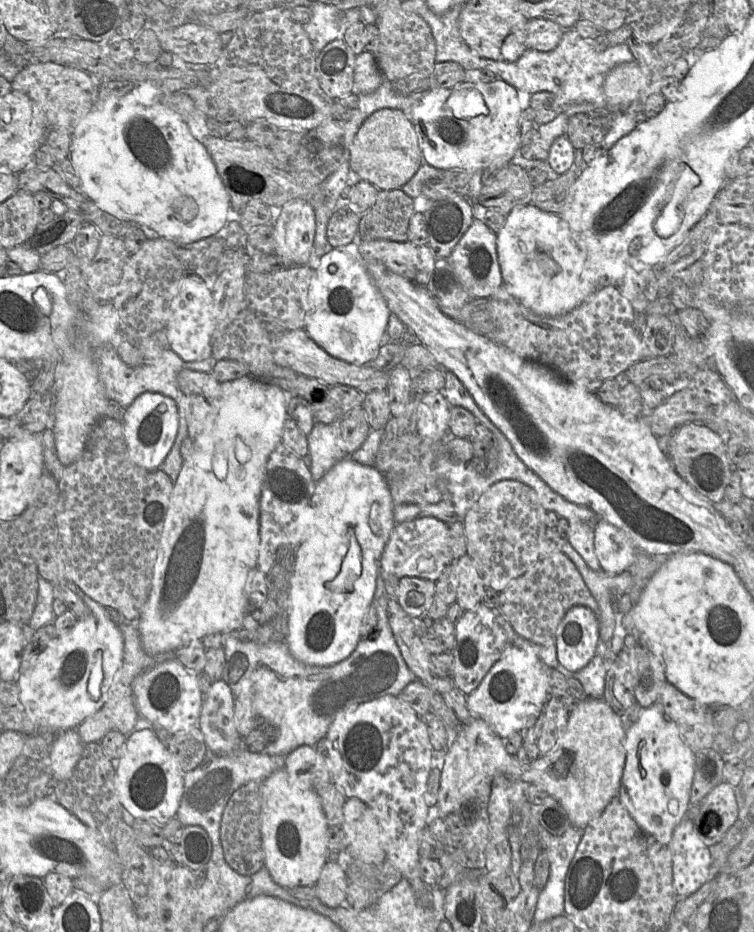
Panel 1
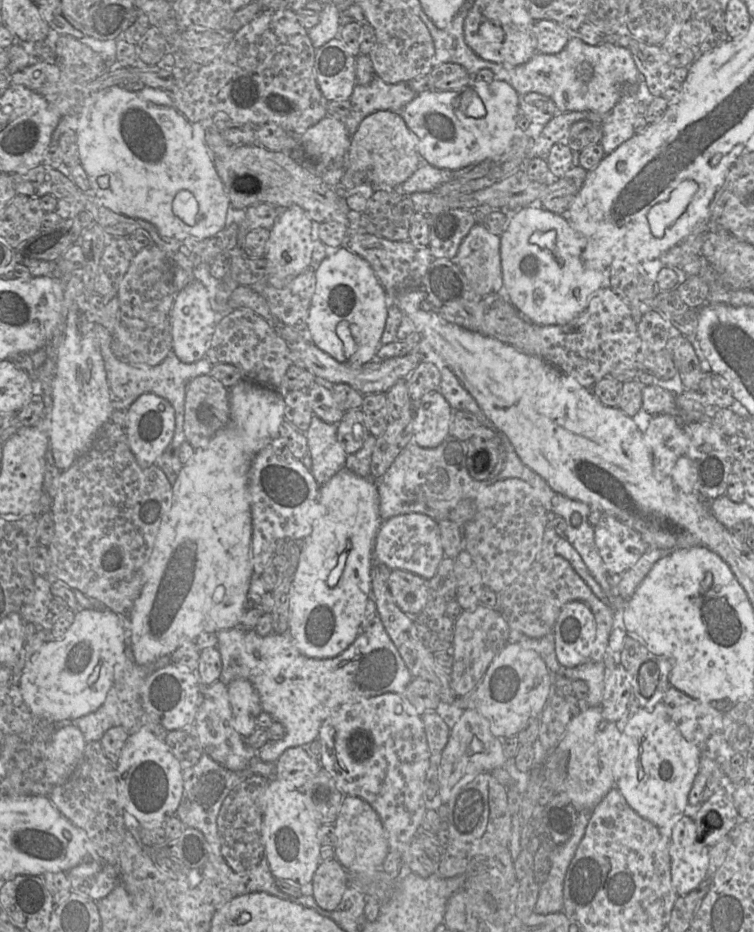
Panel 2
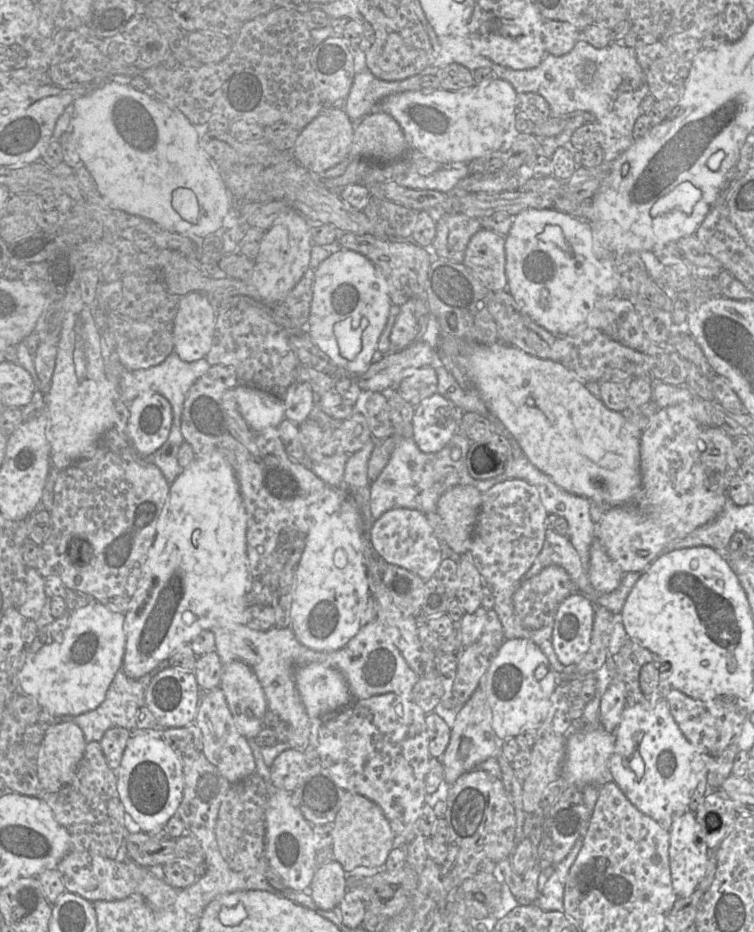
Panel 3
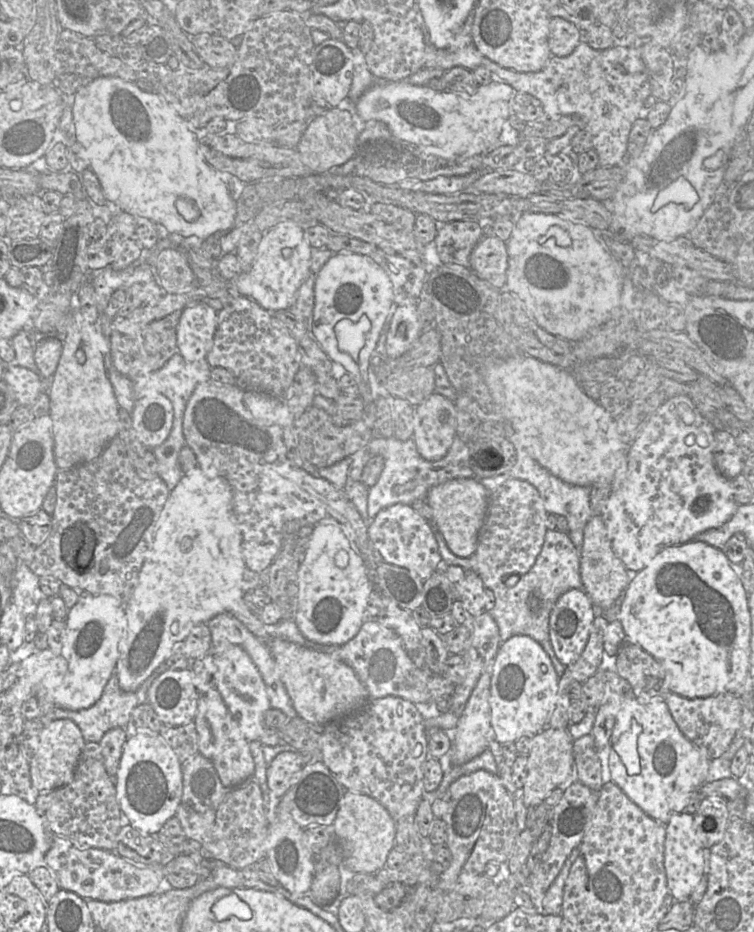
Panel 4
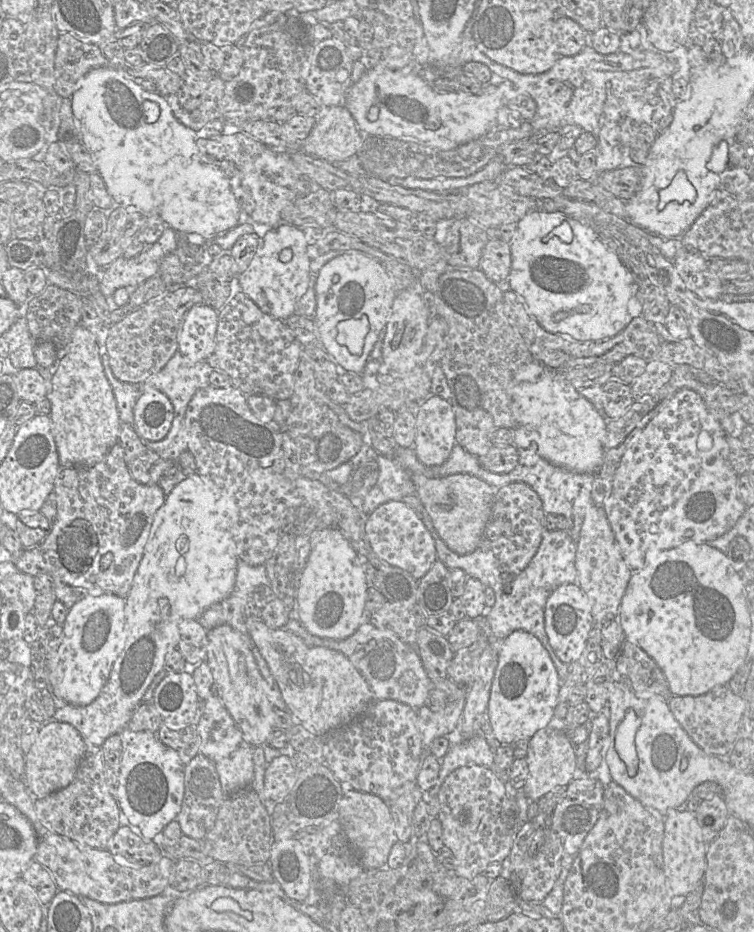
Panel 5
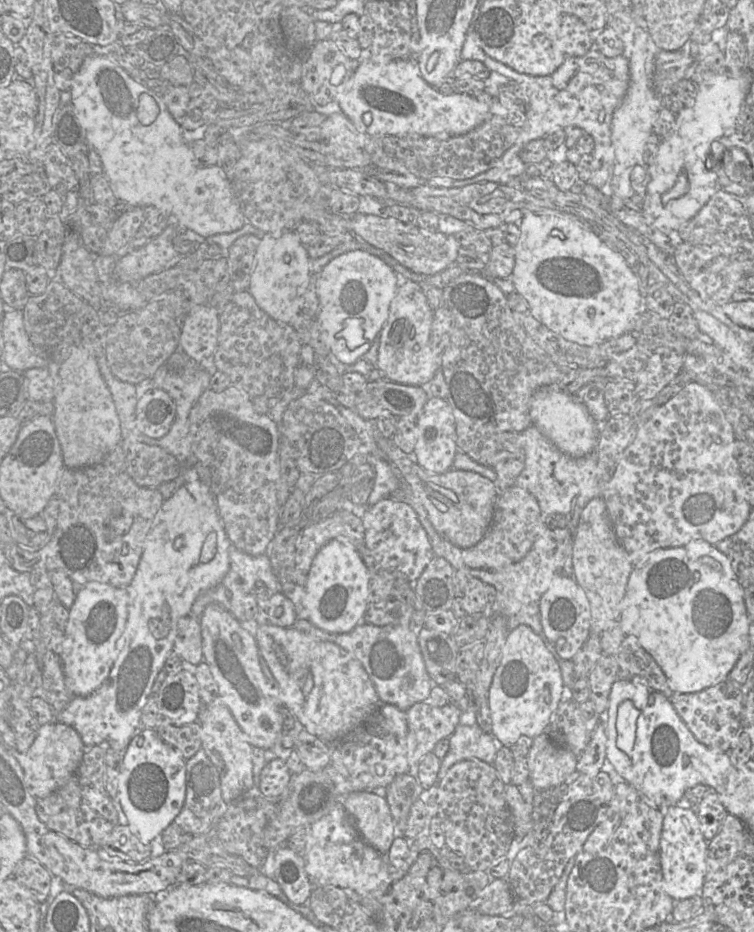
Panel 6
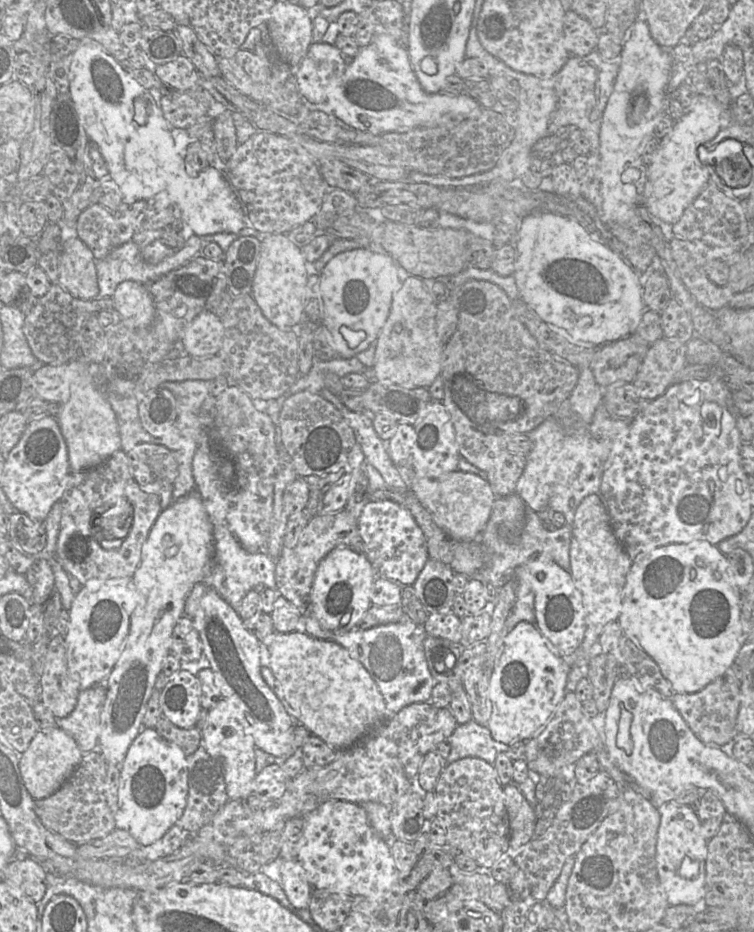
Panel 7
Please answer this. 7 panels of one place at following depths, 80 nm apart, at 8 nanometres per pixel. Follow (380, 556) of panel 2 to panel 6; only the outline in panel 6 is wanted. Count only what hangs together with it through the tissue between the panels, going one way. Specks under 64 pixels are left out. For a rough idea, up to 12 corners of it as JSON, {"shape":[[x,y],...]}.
{"shape":[[366,506],[366,546],[415,583],[435,556],[415,510]]}

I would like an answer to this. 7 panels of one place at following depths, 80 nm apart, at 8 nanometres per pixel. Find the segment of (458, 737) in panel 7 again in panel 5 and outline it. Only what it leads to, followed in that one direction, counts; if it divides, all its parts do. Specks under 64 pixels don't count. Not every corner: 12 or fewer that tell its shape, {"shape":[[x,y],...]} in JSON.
{"shape":[[481,734],[452,744],[440,761],[435,785],[422,791],[427,804],[457,768],[493,769],[494,750]]}

